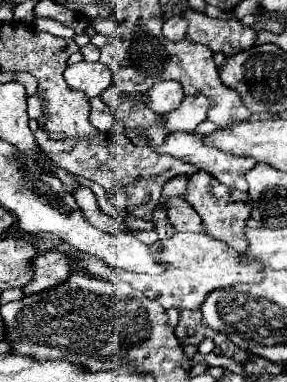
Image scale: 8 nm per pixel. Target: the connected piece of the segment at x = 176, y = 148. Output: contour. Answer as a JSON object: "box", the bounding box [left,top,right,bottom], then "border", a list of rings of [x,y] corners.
{"box":[149,133,255,191],"border":[[[169,133],[165,143],[161,145],[149,145],[149,149],[157,153],[169,153],[177,159],[183,159],[185,163],[191,163],[193,167],[199,167],[201,171],[213,175],[217,181],[221,181],[227,187],[235,187],[239,191],[247,191],[247,181],[243,173],[255,165],[253,159],[235,157],[223,151],[217,151],[215,147],[207,147],[199,143],[199,135],[195,133]]]}

